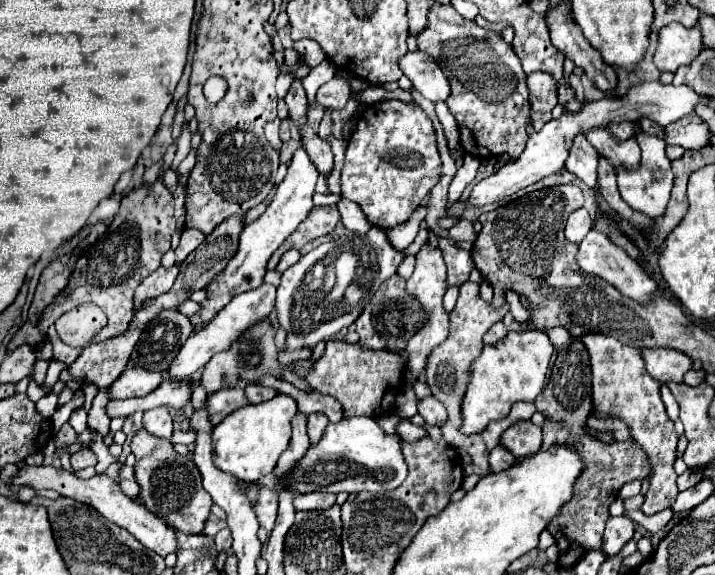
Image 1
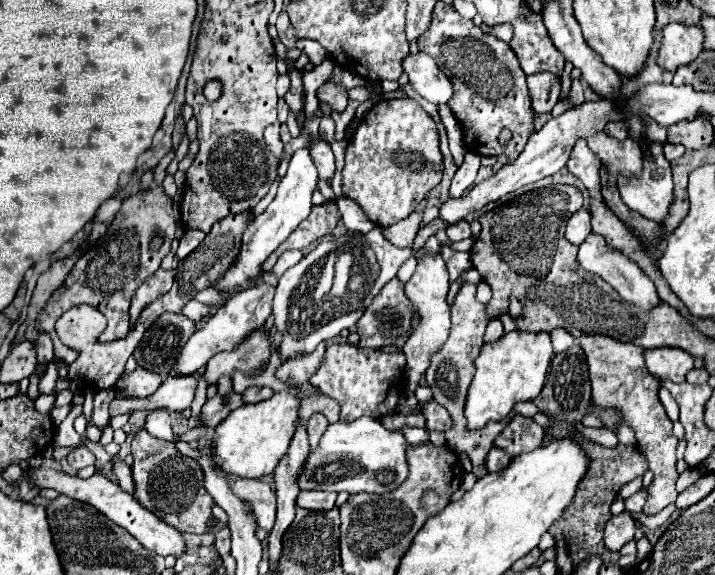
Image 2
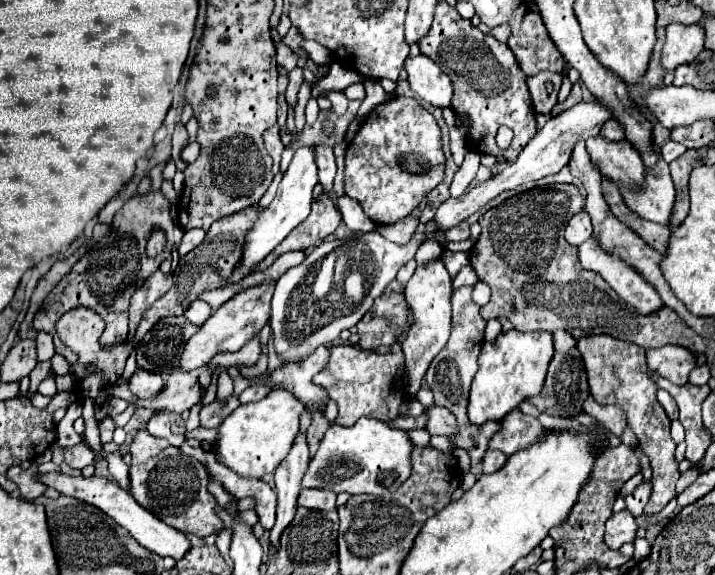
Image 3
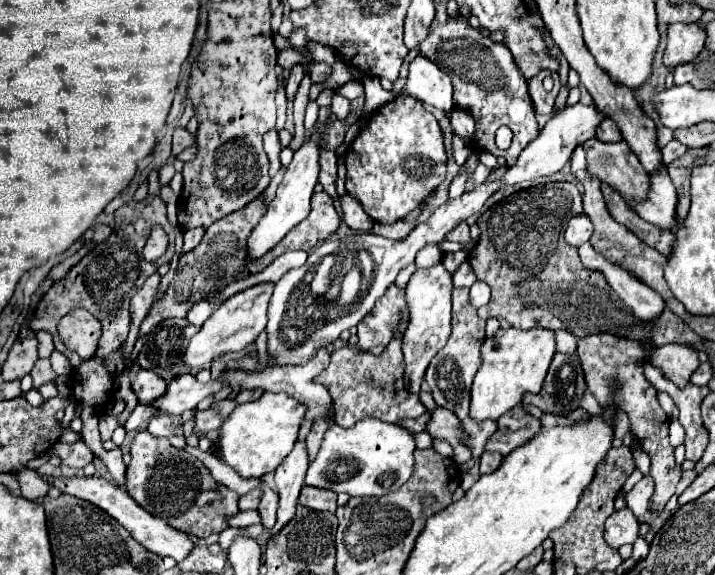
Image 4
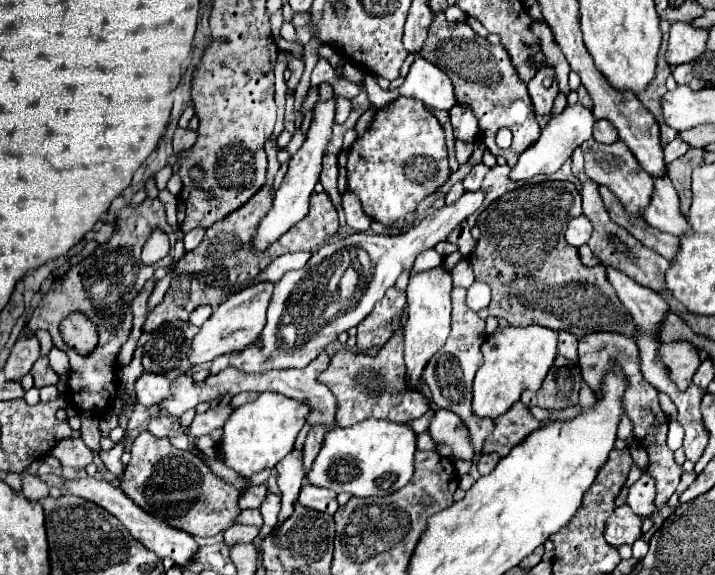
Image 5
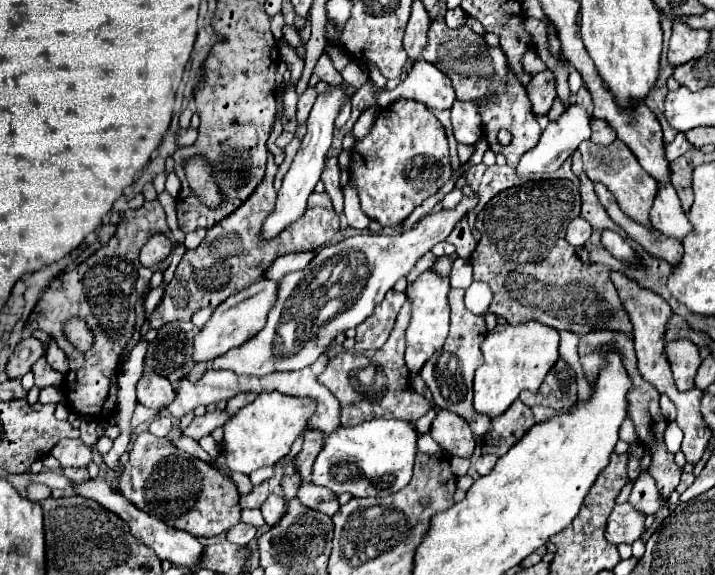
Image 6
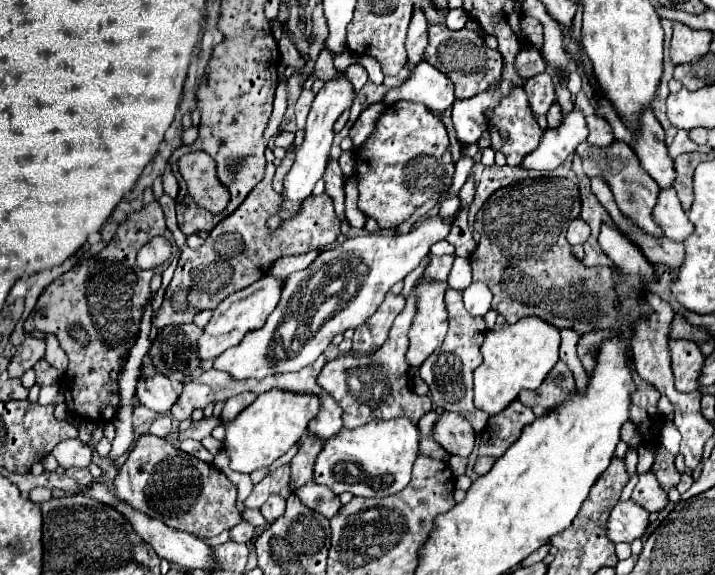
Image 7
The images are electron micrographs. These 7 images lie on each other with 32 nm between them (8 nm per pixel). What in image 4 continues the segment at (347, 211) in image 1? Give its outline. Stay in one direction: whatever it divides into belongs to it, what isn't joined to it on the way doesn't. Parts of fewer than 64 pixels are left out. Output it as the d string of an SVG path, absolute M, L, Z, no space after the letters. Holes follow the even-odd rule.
M345 194L340 198L342 202L343 219L352 230L371 230L374 221L362 210L360 202Z

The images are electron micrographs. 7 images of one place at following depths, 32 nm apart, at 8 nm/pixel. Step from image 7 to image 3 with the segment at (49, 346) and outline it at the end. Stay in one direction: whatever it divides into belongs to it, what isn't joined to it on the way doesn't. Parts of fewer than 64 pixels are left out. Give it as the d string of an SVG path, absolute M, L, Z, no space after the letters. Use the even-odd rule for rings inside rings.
M54 354L50 362L52 362L52 370L54 370L54 374L56 374L56 376L70 374L70 364L68 364L68 360L66 360L64 356L60 356L60 354Z

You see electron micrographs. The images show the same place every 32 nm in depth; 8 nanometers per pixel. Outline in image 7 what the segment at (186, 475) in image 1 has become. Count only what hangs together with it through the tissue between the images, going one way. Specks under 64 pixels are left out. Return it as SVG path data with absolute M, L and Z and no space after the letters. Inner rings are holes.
M144 434L138 438L136 446L130 450L128 460L120 466L118 476L114 478L114 494L120 496L120 500L124 500L128 506L136 508L138 512L144 512L146 516L152 516L158 520L162 520L164 524L190 532L198 538L212 538L218 536L224 530L230 530L232 526L236 526L242 518L236 510L236 486L226 478L226 474L222 474L216 466L206 464L198 458L188 456L186 452L174 448L170 442L156 438L152 434Z

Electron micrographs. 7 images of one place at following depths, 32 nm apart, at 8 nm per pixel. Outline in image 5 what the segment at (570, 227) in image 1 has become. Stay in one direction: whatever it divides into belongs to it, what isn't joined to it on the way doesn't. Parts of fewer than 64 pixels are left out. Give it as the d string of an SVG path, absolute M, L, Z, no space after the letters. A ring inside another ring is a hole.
M578 216L578 218L570 220L568 230L566 230L566 240L568 240L570 246L580 248L582 244L586 244L590 240L590 234L592 234L590 220L584 218L584 216Z

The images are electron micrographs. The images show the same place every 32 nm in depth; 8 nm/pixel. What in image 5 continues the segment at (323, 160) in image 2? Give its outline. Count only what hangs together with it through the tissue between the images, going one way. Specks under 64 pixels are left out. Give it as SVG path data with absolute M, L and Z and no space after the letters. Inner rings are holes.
M334 154L324 156L324 170L320 174L320 182L324 186L324 192L332 198L336 210L342 208L342 194L338 192L338 160Z

